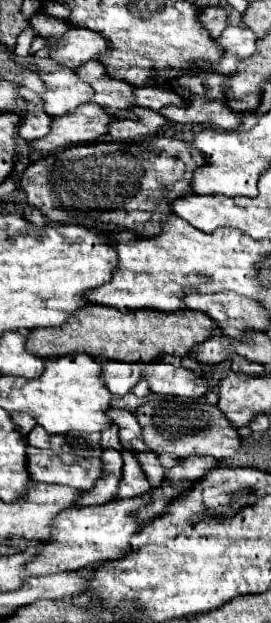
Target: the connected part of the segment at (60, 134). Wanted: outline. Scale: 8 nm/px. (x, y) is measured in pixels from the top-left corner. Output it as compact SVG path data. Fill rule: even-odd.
M96 103L82 104L70 115L74 117L68 117L66 113L52 119L50 133L32 141L32 149L48 153L54 149L96 142L100 135L107 134L108 123L112 120L105 108Z

